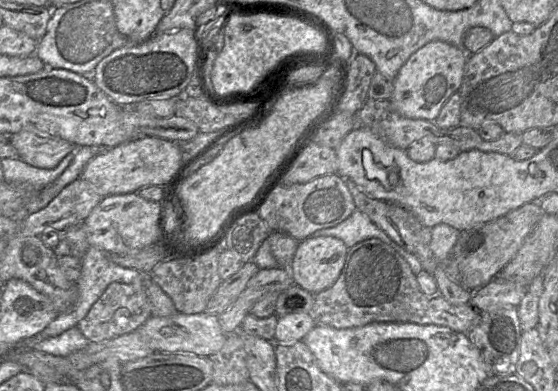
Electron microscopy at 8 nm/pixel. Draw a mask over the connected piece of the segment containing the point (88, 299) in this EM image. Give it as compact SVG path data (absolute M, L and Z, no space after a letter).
M93 246L89 247L84 257L82 258L81 274L76 281L78 291L76 302L69 310L59 314L42 332L30 340L23 341L27 343L26 345L22 345L22 347L34 346L34 344L39 341L58 336L68 329L77 327L77 324L87 315L94 303L103 294L107 286L112 282L132 284L133 282L140 281L141 272L136 269L125 268L113 263L108 259L107 253L114 252L105 252Z

